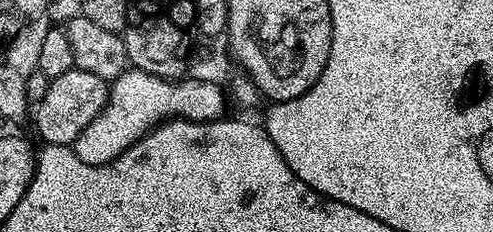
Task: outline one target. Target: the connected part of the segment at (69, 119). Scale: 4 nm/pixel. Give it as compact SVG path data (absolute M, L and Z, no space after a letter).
M77 68L64 72L64 76L56 76L50 80L48 92L44 92L44 100L40 100L32 110L34 126L43 139L43 143L52 146L73 147L74 142L96 120L96 116L106 107L110 95L108 83L100 76L92 76L92 72L84 72Z

